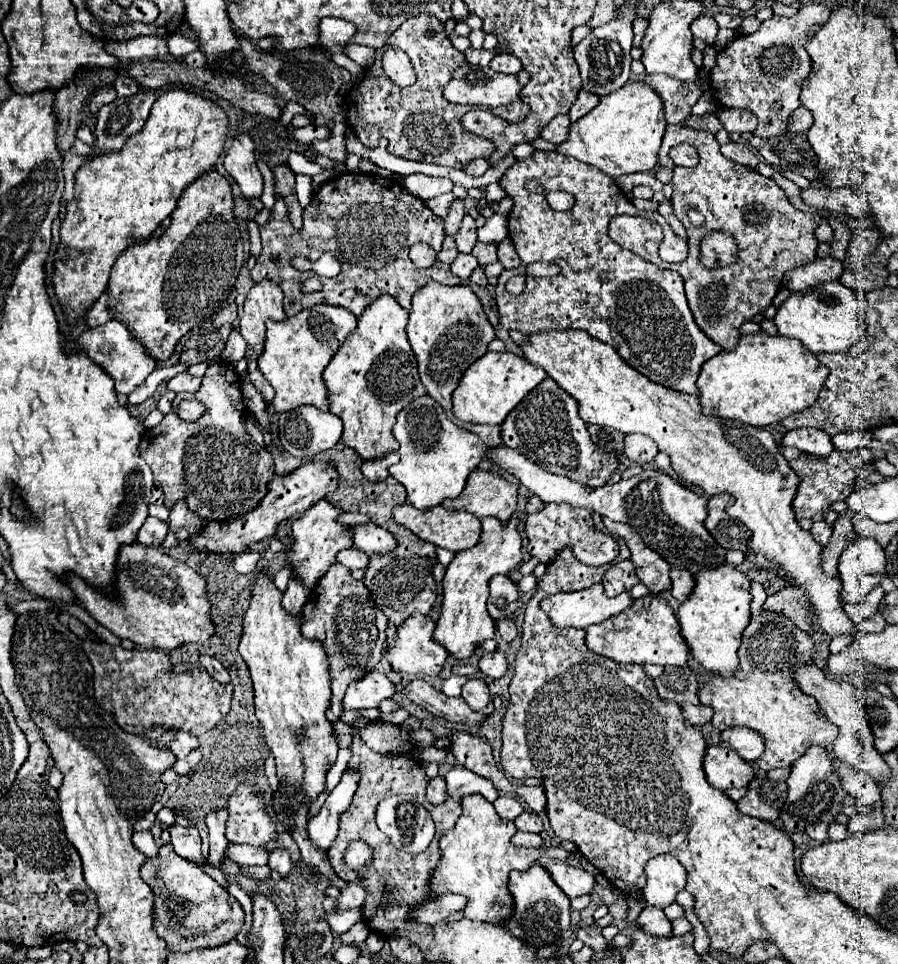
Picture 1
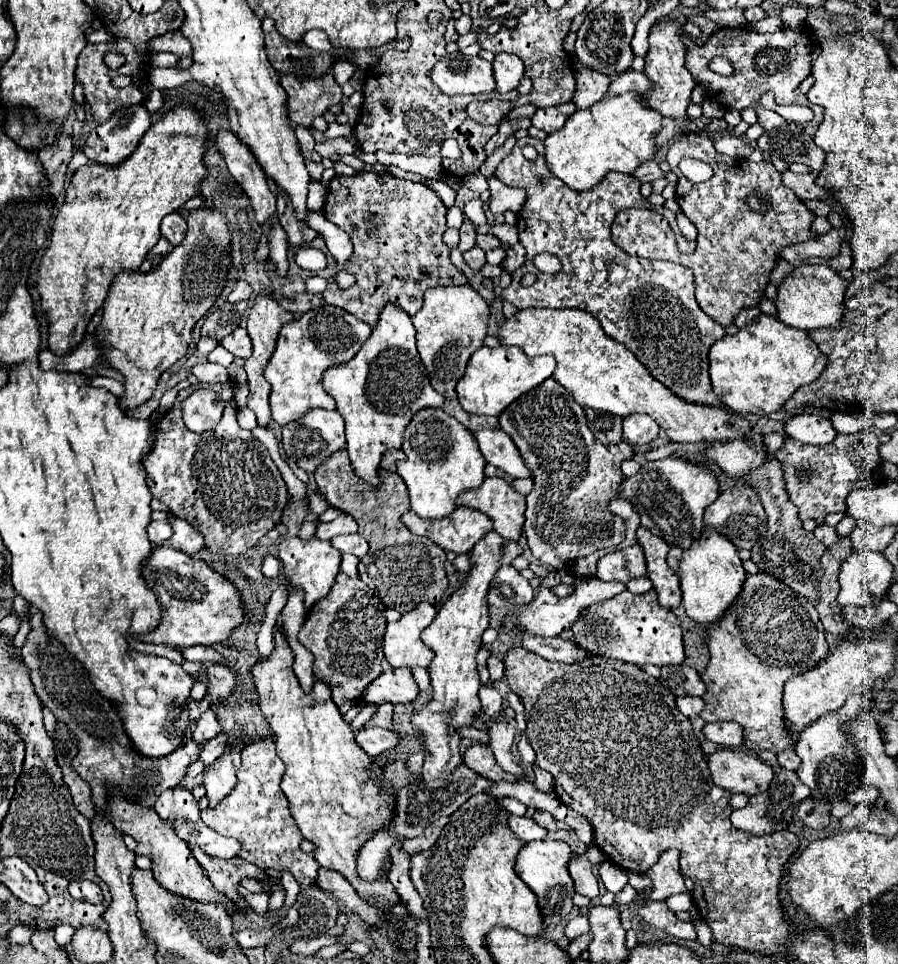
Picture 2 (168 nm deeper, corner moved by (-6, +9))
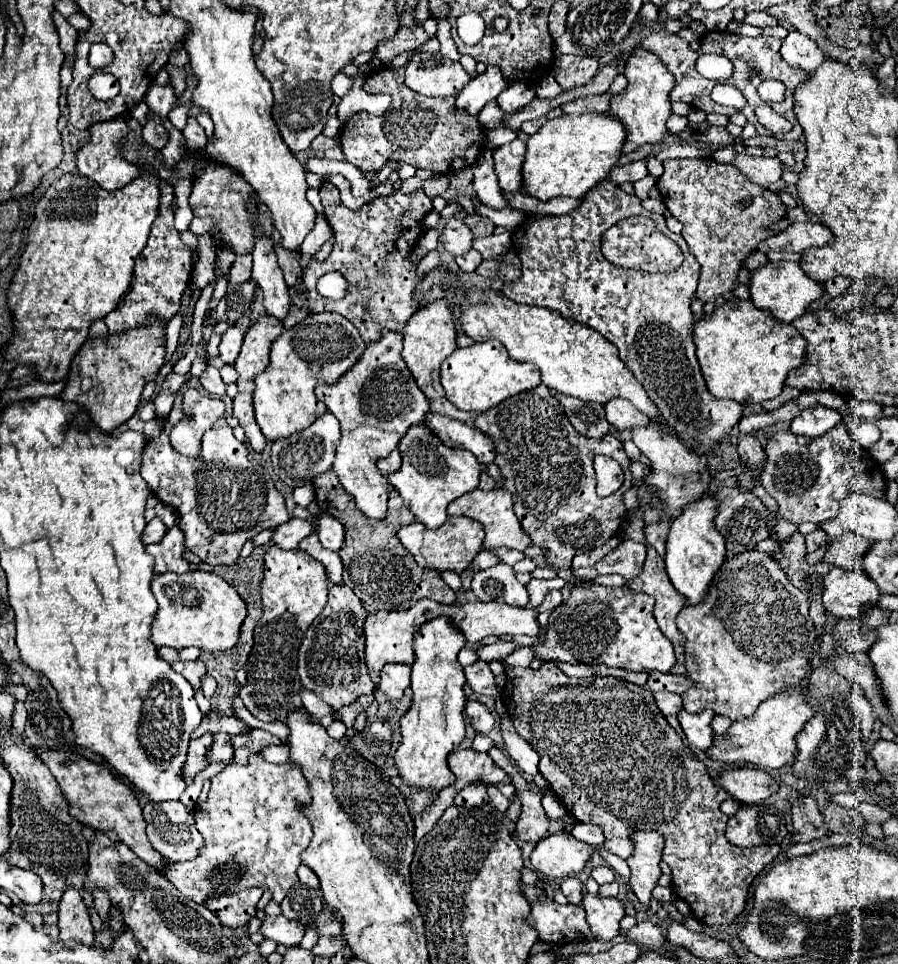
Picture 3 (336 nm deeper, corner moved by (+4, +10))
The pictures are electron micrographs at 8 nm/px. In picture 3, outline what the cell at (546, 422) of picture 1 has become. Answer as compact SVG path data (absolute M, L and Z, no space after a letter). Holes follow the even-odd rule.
M542 383L530 391L512 395L506 401L502 401L500 405L480 413L474 427L494 439L494 443L496 443L496 461L494 463L500 467L500 471L506 479L502 487L506 487L514 495L514 511L522 523L522 529L530 535L532 545L546 549L544 559L548 561L548 565L552 565L554 569L568 569L572 565L574 555L586 553L594 547L600 547L610 537L614 537L618 533L618 529L626 517L622 493L632 487L632 473L630 473L632 461L626 457L622 441L618 441L614 435L606 435L604 439L588 439L588 437L580 435L568 421L556 395ZM594 455L608 455L622 465L624 483L618 491L620 495L610 495L604 499L596 495L596 485L594 485L596 479L594 479L594 467L592 467Z

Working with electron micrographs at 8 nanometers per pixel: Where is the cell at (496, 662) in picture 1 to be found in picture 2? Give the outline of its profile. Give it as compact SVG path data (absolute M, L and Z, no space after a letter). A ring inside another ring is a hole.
M492 654L492 656L488 658L488 674L490 674L490 680L492 680L492 682L502 680L502 676L504 676L502 660L500 660L496 654Z

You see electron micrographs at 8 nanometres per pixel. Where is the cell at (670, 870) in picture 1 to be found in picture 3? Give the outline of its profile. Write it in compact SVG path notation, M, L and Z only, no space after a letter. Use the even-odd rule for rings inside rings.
M640 831L632 835L634 839L634 855L628 859L630 865L630 885L636 893L636 897L650 905L652 899L652 889L658 885L658 879L662 875L660 871L660 859L662 859L662 847L664 839L660 833L650 833L650 831Z

